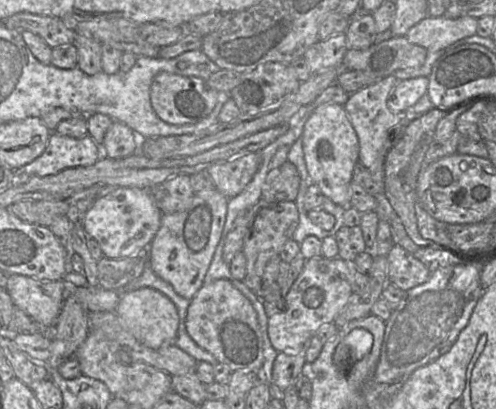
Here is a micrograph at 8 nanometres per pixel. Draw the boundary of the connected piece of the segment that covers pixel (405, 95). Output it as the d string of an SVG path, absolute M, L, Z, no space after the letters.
M427 76L399 80L391 91L387 106L397 114L411 114L412 108L427 94Z

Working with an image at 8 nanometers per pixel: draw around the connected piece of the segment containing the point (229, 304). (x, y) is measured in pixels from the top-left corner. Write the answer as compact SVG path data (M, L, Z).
M218 279L203 287L190 300L183 321L189 336L232 371L259 373L264 362L263 337L251 302L229 280Z

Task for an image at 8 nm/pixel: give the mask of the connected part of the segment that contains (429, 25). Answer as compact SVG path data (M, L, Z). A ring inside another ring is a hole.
M467 15L457 18L427 16L412 26L405 37L430 51L444 50L453 43L477 33L478 19Z

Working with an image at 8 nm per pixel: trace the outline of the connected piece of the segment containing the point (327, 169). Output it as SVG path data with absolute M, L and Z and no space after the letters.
M327 104L319 107L305 123L300 141L313 184L335 204L349 207L353 170L359 161L359 141L344 106Z

